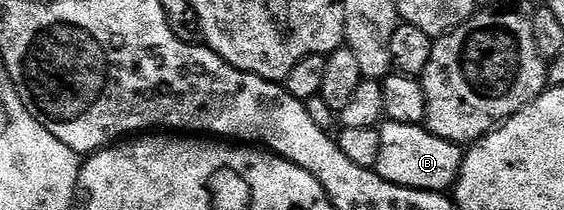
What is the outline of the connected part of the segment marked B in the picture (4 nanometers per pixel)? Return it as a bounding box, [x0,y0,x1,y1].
[376,121,464,192]

